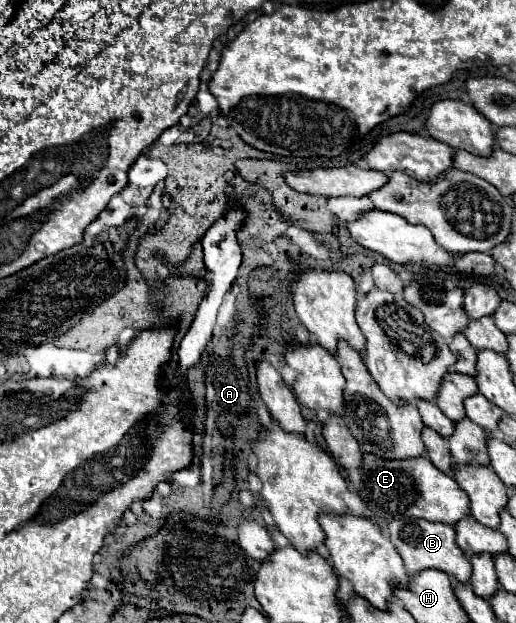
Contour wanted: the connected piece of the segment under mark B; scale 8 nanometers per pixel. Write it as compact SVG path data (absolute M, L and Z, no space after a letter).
M393 519L387 527L391 543L397 547L399 555L405 561L405 569L409 575L421 571L421 569L439 569L447 575L455 577L461 583L467 583L471 577L471 563L465 557L465 553L455 543L455 531L451 525L445 523L431 523L425 519Z

